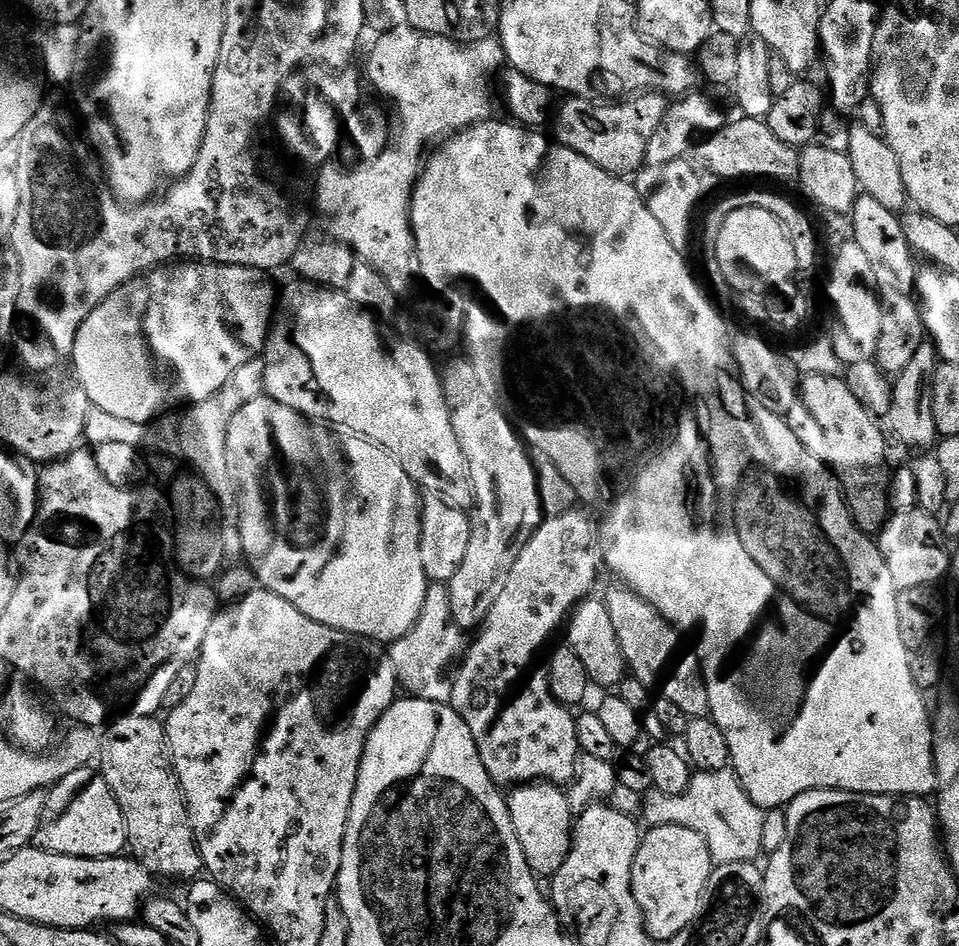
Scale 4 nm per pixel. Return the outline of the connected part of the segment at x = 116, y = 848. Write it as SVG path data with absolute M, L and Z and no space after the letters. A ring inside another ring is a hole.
M91 767L79 768L74 774L66 774L66 778L62 778L48 792L48 805L40 829L36 831L34 844L47 852L74 858L97 860L121 855L128 847L124 812L118 806L110 786L106 786L104 777Z

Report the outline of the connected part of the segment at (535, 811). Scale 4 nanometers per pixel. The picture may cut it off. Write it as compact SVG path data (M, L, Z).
M537 782L513 787L511 792L512 796L507 797L508 813L530 870L537 878L556 876L558 870L562 870L562 862L566 862L570 854L574 827L574 813L568 805L565 789L554 784Z

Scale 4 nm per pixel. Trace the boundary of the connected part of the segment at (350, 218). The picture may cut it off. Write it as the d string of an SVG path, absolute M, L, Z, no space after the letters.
M405 26L381 32L375 40L376 45L368 56L368 80L390 109L388 145L382 154L378 154L378 158L359 163L358 168L343 168L337 162L321 165L315 173L317 184L314 212L320 215L325 230L329 232L327 235L333 241L351 248L358 259L364 260L386 280L386 285L390 286L396 296L405 298L415 294L420 275L418 250L412 233L412 190L424 171L424 161L430 150L451 136L493 119L492 92L488 89L488 79L492 72L499 73L506 61L504 47L496 38L477 44L457 44L455 40L431 36L414 27Z

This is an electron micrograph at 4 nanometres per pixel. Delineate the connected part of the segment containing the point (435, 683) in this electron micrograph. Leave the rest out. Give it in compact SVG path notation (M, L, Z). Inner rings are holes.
M432 584L426 594L426 602L422 602L418 622L414 622L410 631L387 649L397 685L403 691L405 688L409 697L417 700L449 703L452 699L452 675L466 651L464 636L465 633L452 620L447 587Z

